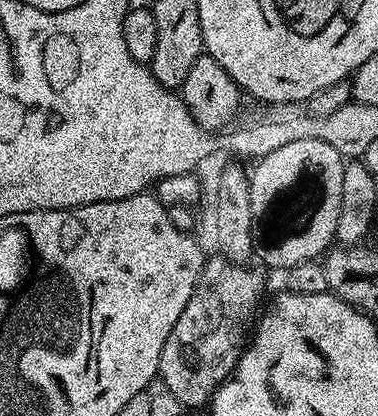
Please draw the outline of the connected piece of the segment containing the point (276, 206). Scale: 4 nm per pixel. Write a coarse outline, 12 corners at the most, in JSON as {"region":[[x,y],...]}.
{"region":[[323,139],[252,167],[251,249],[278,271],[334,244],[346,167]]}

